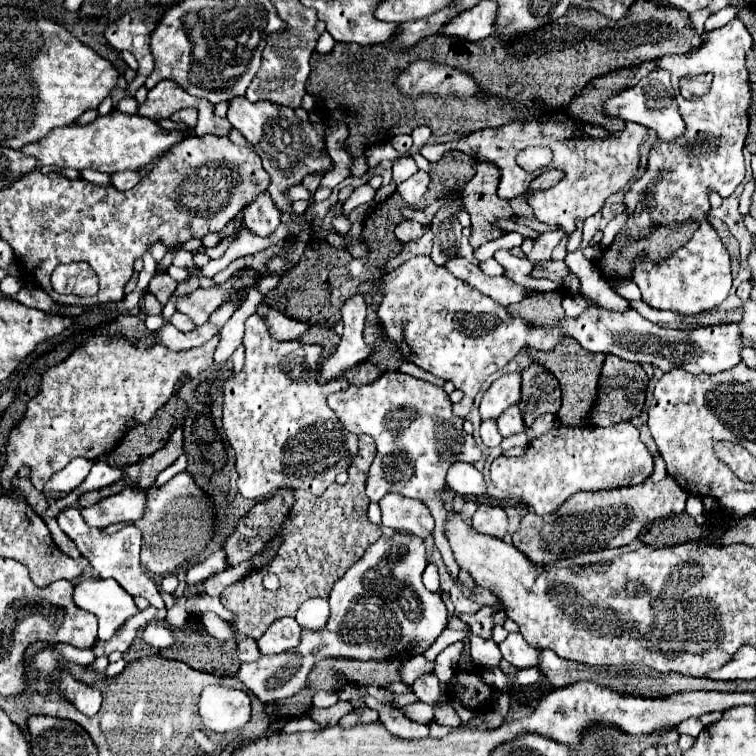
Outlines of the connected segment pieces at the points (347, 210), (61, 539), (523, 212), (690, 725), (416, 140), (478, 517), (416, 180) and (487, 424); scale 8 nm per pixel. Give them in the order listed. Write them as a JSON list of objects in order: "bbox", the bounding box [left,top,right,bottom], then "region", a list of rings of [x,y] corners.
[{"bbox":[341,184,377,216],"region":[[[363,184],[363,186],[355,188],[355,190],[351,192],[351,196],[347,198],[347,202],[343,202],[343,204],[341,204],[341,212],[343,212],[345,216],[349,216],[353,208],[357,208],[357,206],[361,206],[361,204],[371,202],[371,200],[373,200],[373,196],[375,196],[375,192],[377,192],[377,190],[373,190],[373,188],[371,188],[371,186],[367,186],[367,184]]]},{"bbox":[47,520,81,558],"region":[[[51,520],[51,522],[47,524],[47,528],[49,528],[49,532],[51,532],[51,536],[53,536],[53,540],[55,540],[55,544],[59,546],[61,552],[65,552],[67,556],[73,556],[73,558],[79,558],[79,556],[81,556],[79,550],[77,550],[77,546],[75,546],[75,542],[59,528],[57,520]]]},{"bbox":[509,198,535,219],"region":[[[514,198],[509,203],[513,212],[515,212],[515,216],[523,216],[527,219],[535,218],[531,206],[527,204],[527,198]]]},{"bbox":[675,718,705,738],"region":[[[689,718],[685,720],[685,722],[681,722],[679,726],[676,726],[675,730],[677,730],[680,735],[686,734],[697,738],[703,728],[705,728],[705,726],[699,718]]]},{"bbox":[411,126,431,148],"region":[[[417,126],[413,132],[411,132],[411,138],[413,138],[413,144],[417,146],[417,148],[421,148],[427,140],[429,140],[429,136],[431,136],[431,130],[427,128],[427,126]]]},{"bbox":[473,504,507,538],"region":[[[479,504],[477,512],[473,514],[473,528],[477,528],[477,532],[503,538],[507,532],[507,514],[499,506]]]},{"bbox":[397,170,429,204],"region":[[[419,170],[419,172],[413,174],[409,180],[405,180],[405,182],[397,188],[397,192],[403,196],[403,200],[405,200],[407,204],[417,204],[417,202],[421,200],[421,196],[425,194],[427,184],[429,184],[429,174],[423,172],[423,170]]]},{"bbox":[481,418,501,448],"region":[[[491,418],[491,420],[483,420],[481,422],[481,440],[483,440],[483,444],[485,446],[489,446],[489,448],[495,448],[495,446],[499,446],[501,444],[501,434],[499,434],[499,430],[497,430],[497,424],[495,424],[495,420]]]}]

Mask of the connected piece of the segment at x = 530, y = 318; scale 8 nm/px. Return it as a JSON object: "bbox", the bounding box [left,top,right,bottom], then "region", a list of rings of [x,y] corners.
{"bbox":[509,292,563,324],"region":[[[533,292],[529,300],[521,300],[521,304],[509,306],[509,312],[521,316],[525,322],[533,324],[557,324],[563,316],[561,306],[563,294],[561,292]]]}

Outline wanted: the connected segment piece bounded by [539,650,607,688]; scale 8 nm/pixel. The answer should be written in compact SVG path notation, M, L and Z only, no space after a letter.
M541 650L539 668L543 670L547 682L553 684L555 688L561 688L565 684L573 684L577 680L593 680L593 682L597 682L599 676L607 676L603 672L601 674L591 674L595 670L593 666L559 658L553 650Z

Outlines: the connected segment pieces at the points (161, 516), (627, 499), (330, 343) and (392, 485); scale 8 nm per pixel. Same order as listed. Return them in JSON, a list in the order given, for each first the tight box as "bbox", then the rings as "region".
[{"bbox":[135,472,217,576],"region":[[[181,472],[163,486],[151,486],[145,490],[145,514],[135,522],[143,532],[143,566],[159,576],[185,570],[185,562],[197,564],[197,558],[205,552],[205,546],[217,532],[213,522],[213,510],[209,498],[195,486],[191,474]]]},{"bbox":[513,476,687,566],"region":[[[665,476],[659,482],[653,482],[649,478],[643,484],[629,486],[629,488],[579,492],[551,514],[537,516],[535,512],[527,512],[517,532],[513,532],[513,544],[535,566],[551,564],[563,558],[573,558],[581,552],[619,548],[637,540],[641,528],[649,526],[653,520],[683,512],[685,500],[687,500],[687,492],[679,488],[671,476]]]},{"bbox":[299,326,339,356],"region":[[[311,326],[301,338],[299,342],[303,344],[321,344],[325,348],[325,356],[331,356],[337,350],[339,344],[339,336],[335,334],[335,330],[331,328],[323,328],[323,326]]]},{"bbox":[327,372,481,524],"region":[[[385,372],[373,384],[351,386],[343,392],[331,394],[327,404],[347,430],[369,434],[377,444],[377,456],[367,478],[369,500],[379,502],[389,492],[429,500],[435,524],[443,524],[445,510],[441,500],[437,500],[437,492],[445,486],[449,464],[473,464],[481,458],[481,448],[473,436],[463,430],[463,418],[451,412],[453,404],[445,390],[401,372]]]}]

